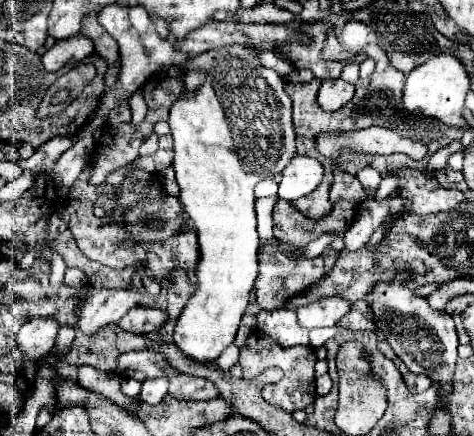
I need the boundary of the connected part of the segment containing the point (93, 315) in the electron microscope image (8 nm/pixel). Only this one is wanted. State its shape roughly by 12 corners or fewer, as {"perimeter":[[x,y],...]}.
{"perimeter":[[82,288],[78,328],[96,334],[116,324],[142,294]]}

